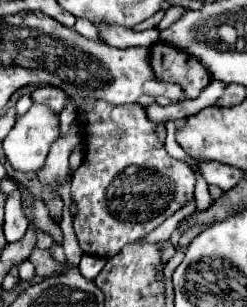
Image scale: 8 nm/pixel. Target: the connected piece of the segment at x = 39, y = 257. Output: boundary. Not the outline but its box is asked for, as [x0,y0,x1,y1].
[29,246,63,278]

